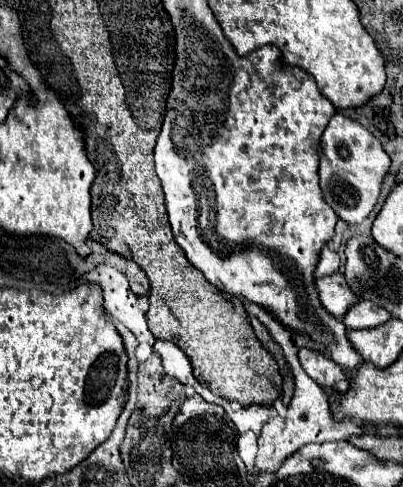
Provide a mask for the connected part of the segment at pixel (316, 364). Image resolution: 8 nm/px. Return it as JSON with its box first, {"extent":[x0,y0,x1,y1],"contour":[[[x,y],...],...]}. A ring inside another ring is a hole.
{"extent":[298,347,350,393],"contour":[[[300,347],[298,357],[300,357],[300,363],[302,363],[304,371],[316,383],[320,383],[320,387],[324,387],[324,389],[336,389],[340,393],[348,391],[350,385],[348,385],[346,373],[330,357],[326,357],[324,353],[320,353],[316,349],[310,349],[310,347]]]}

